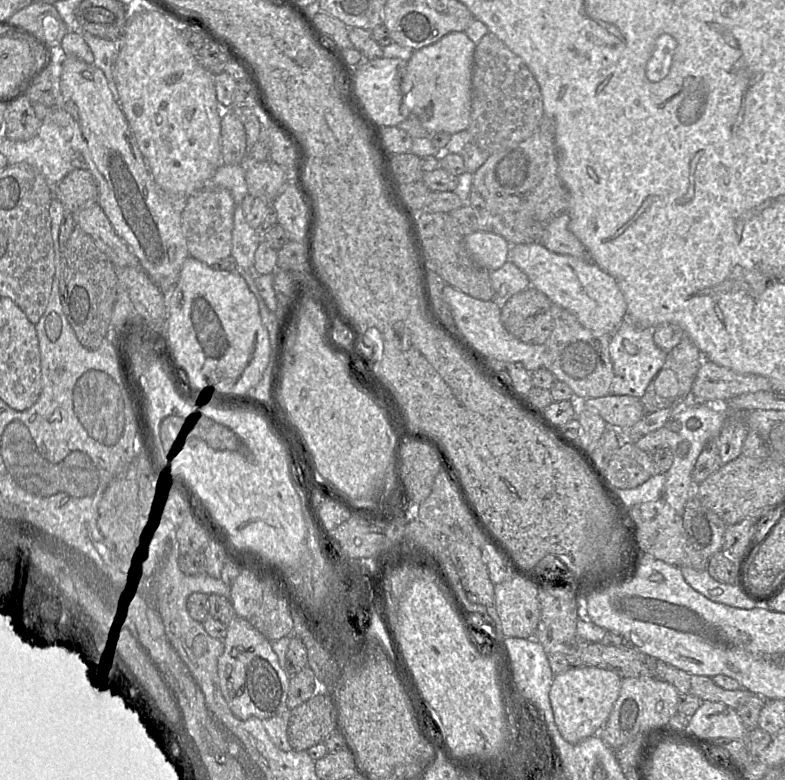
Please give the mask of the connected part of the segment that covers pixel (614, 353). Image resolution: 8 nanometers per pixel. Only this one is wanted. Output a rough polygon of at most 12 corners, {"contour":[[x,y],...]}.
{"contour":[[655,328],[611,334],[609,395],[641,398],[665,363]]}

